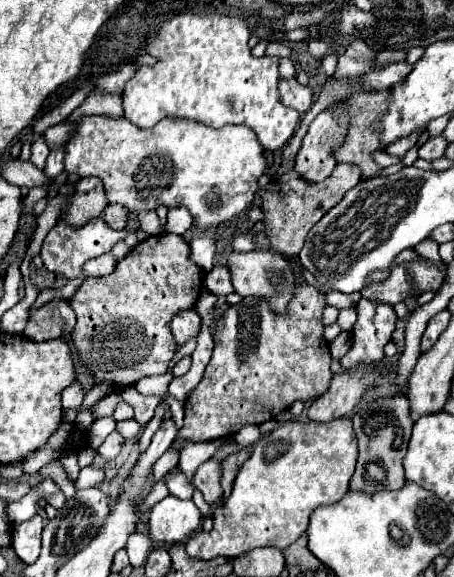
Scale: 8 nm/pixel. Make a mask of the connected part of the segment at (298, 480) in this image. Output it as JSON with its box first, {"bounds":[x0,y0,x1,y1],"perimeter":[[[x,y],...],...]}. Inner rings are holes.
{"bounds":[185,417,358,561],"perimeter":[[[350,417],[336,419],[330,423],[288,421],[280,425],[278,429],[262,435],[260,441],[254,445],[250,459],[244,461],[244,465],[240,467],[230,497],[214,505],[212,531],[198,529],[198,533],[188,537],[185,544],[188,557],[202,559],[202,561],[208,561],[214,557],[234,559],[256,547],[266,547],[266,545],[272,545],[278,549],[290,547],[300,535],[304,535],[308,527],[308,517],[314,509],[336,503],[344,497],[344,493],[348,491],[350,477],[356,467],[356,457],[358,457],[356,453],[358,453],[356,435],[352,431]]]}

